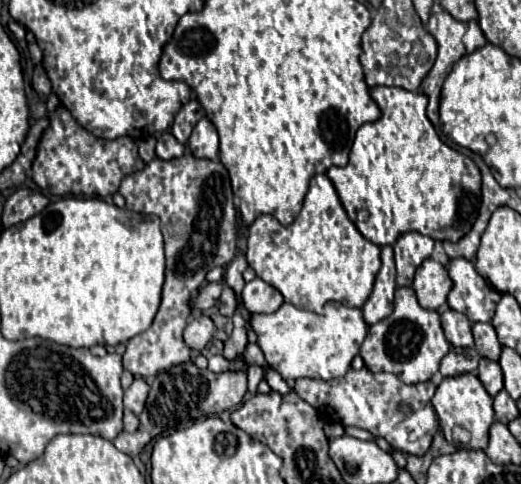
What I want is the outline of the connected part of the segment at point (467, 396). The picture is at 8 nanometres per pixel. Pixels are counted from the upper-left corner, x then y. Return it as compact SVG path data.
M462 373L456 377L444 377L442 383L436 387L436 395L432 397L432 405L440 419L440 429L444 437L452 443L452 427L460 425L472 433L472 441L468 449L486 449L488 445L488 429L494 421L494 407L492 397L486 393L484 385L474 373Z

